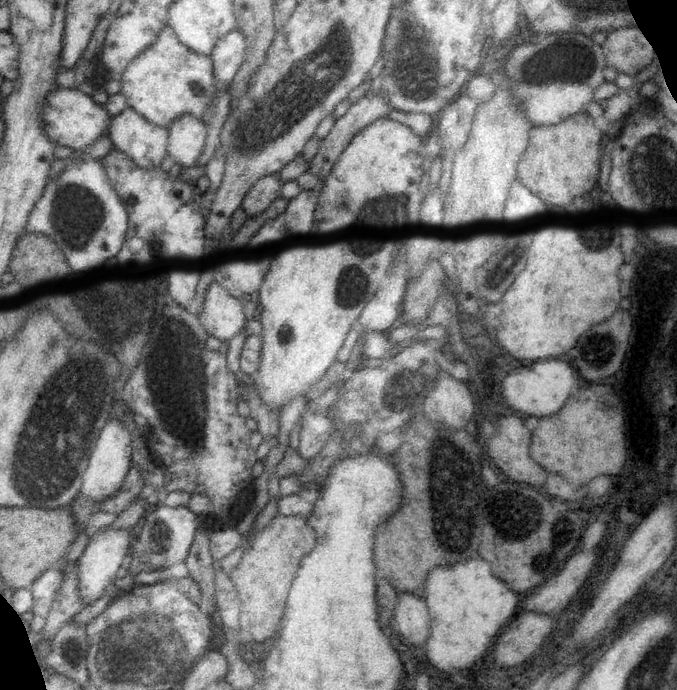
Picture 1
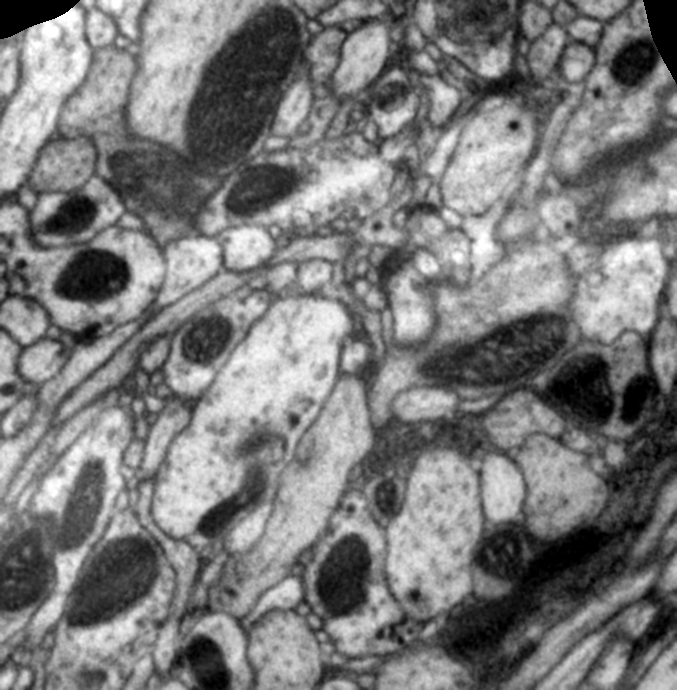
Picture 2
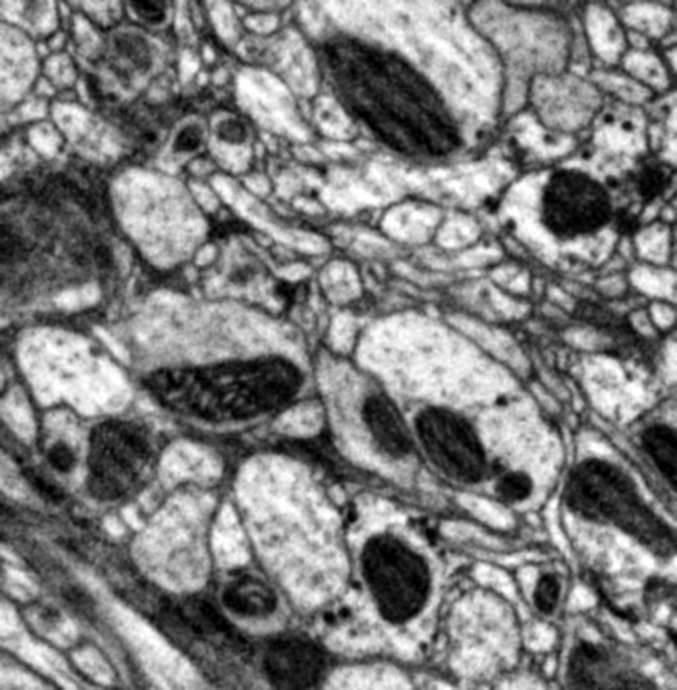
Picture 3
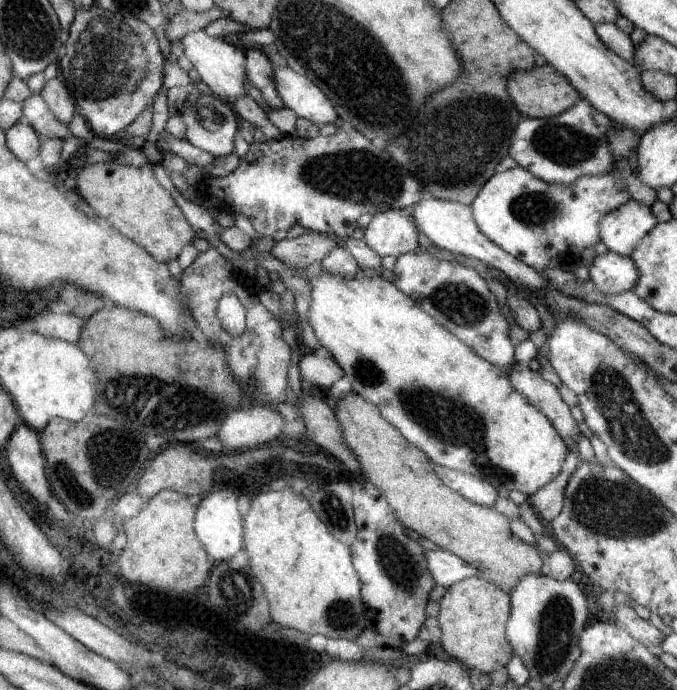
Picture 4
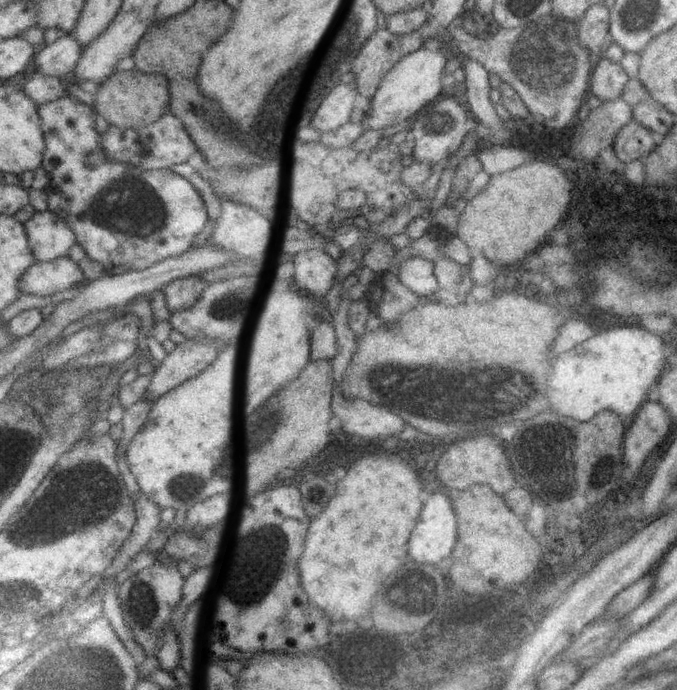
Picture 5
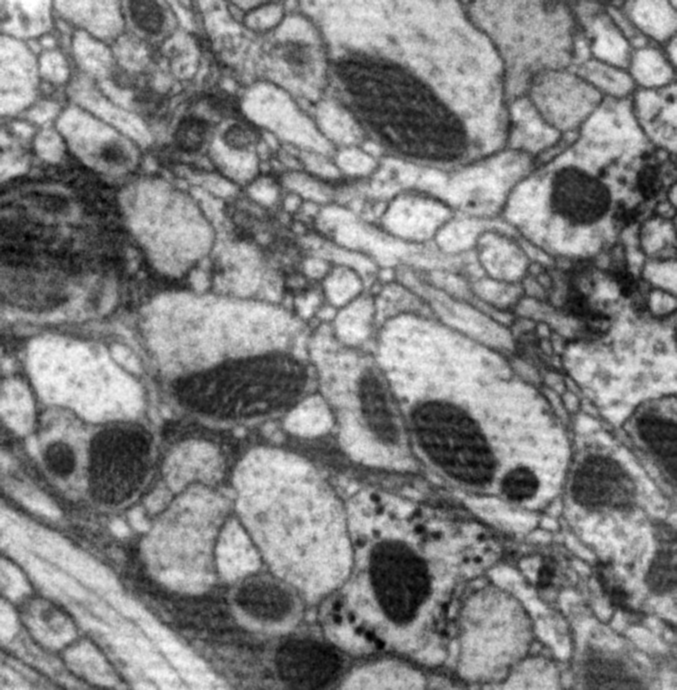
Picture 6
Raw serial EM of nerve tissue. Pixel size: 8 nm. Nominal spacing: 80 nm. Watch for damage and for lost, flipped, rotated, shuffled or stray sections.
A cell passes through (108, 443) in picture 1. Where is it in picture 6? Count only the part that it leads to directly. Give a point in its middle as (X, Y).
(335, 118)

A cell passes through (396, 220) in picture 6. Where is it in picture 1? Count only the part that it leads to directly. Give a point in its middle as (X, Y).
(222, 314)

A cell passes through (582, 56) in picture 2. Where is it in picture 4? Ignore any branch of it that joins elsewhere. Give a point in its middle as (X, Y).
(23, 140)

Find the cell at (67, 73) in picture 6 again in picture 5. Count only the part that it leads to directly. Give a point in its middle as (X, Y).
(607, 78)

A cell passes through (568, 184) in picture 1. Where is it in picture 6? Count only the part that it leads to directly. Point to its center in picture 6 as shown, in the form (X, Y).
(495, 630)

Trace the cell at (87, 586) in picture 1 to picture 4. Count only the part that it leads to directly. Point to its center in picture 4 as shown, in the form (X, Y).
(223, 68)

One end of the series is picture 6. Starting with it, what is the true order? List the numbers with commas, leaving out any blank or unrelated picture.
6, 3, 5, 2, 4, 1

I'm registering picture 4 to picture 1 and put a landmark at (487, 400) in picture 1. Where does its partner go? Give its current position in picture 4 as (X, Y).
(220, 465)

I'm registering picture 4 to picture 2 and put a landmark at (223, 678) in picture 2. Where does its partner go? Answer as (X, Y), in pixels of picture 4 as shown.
(545, 630)

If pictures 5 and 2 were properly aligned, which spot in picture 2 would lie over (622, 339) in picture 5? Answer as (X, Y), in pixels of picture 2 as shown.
(617, 256)

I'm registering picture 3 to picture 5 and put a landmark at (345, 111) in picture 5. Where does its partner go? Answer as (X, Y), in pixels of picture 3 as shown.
(316, 115)

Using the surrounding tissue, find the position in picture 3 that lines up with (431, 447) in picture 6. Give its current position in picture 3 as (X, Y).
(429, 449)

